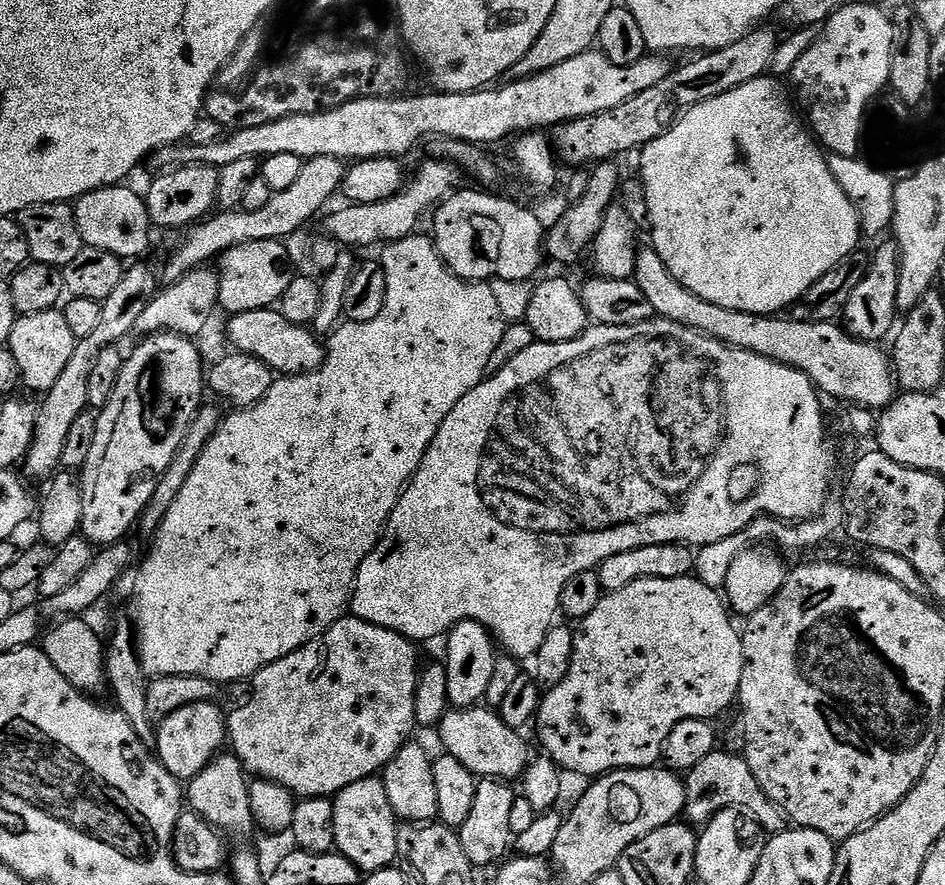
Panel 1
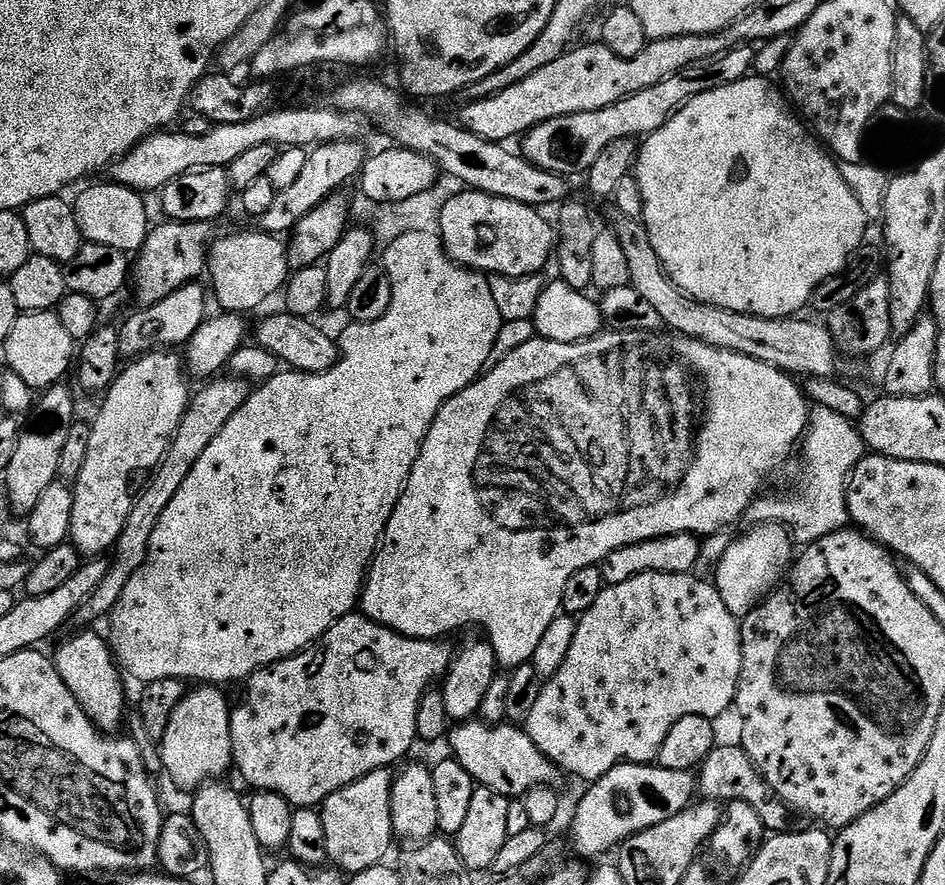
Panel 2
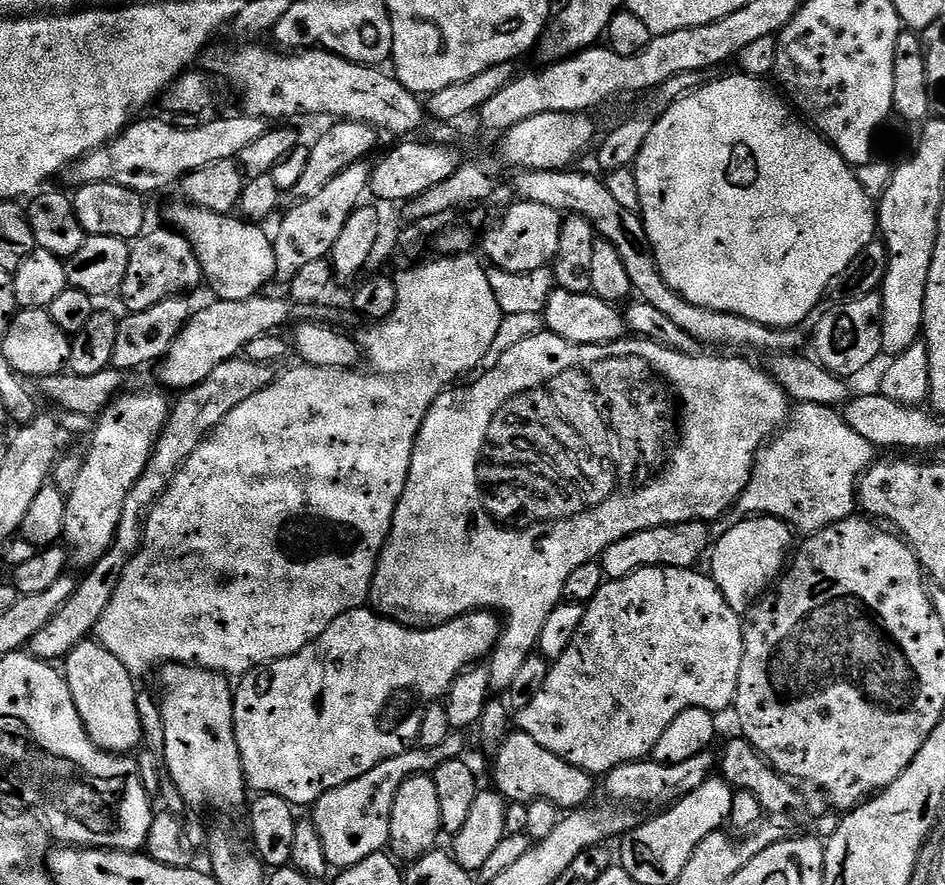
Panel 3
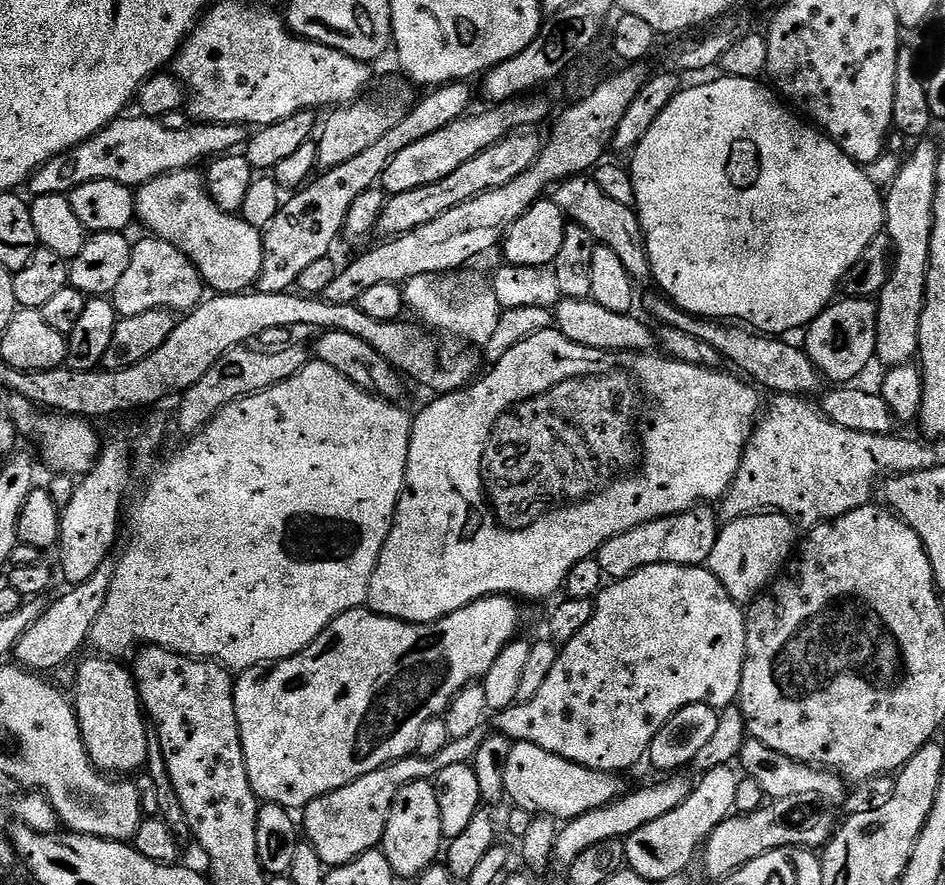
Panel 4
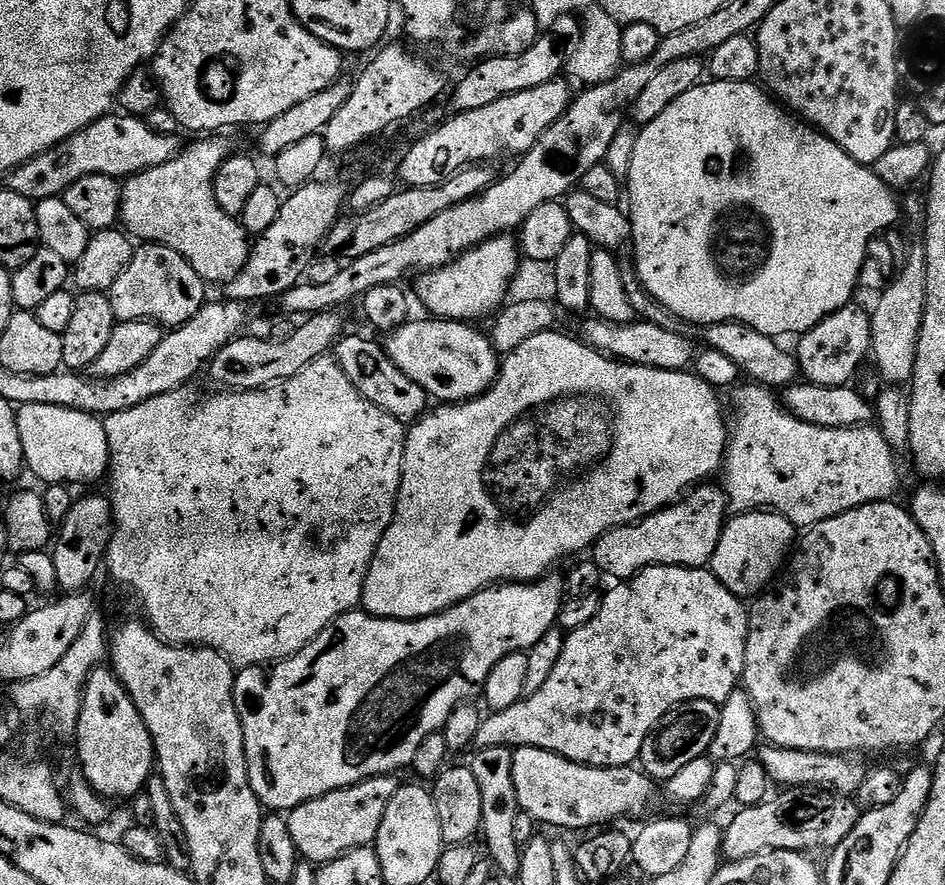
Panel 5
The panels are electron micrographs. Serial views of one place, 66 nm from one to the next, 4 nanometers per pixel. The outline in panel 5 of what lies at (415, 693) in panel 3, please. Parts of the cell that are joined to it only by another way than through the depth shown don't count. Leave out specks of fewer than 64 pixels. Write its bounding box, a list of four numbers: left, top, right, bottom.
[234,574,566,814]

